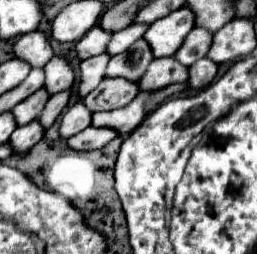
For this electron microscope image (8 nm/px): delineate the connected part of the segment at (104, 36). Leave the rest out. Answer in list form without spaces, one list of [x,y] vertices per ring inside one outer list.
[[[94,27],[90,29],[76,45],[76,51],[78,51],[78,57],[80,59],[88,59],[88,57],[94,57],[94,55],[100,55],[106,51],[108,43],[110,43],[110,37],[114,33],[112,31],[104,31],[102,27]]]

